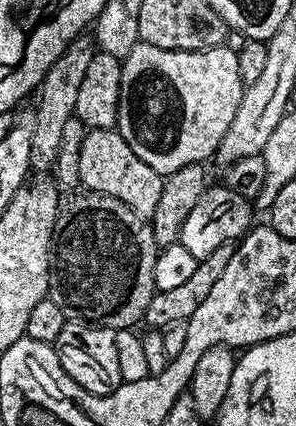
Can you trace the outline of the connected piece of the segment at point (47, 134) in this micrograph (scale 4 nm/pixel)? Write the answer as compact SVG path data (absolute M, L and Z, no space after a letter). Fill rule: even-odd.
M83 33L74 39L60 57L56 57L56 65L48 69L48 73L42 79L42 86L37 88L38 108L32 111L34 116L34 129L32 131L32 157L30 166L35 172L46 173L51 170L60 153L60 137L64 134L66 122L75 118L74 106L76 97L80 94L80 85L84 81L84 72L92 57L96 54L95 44L89 34Z

